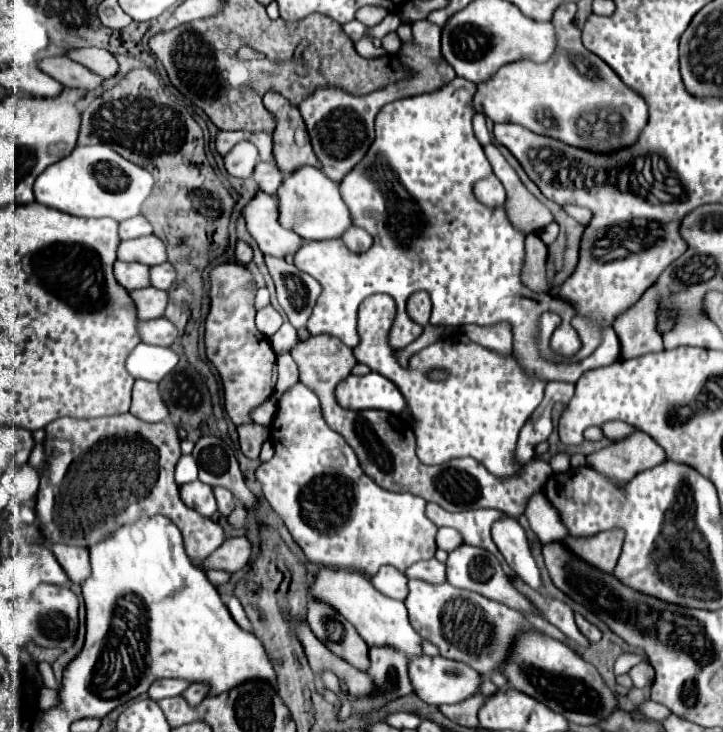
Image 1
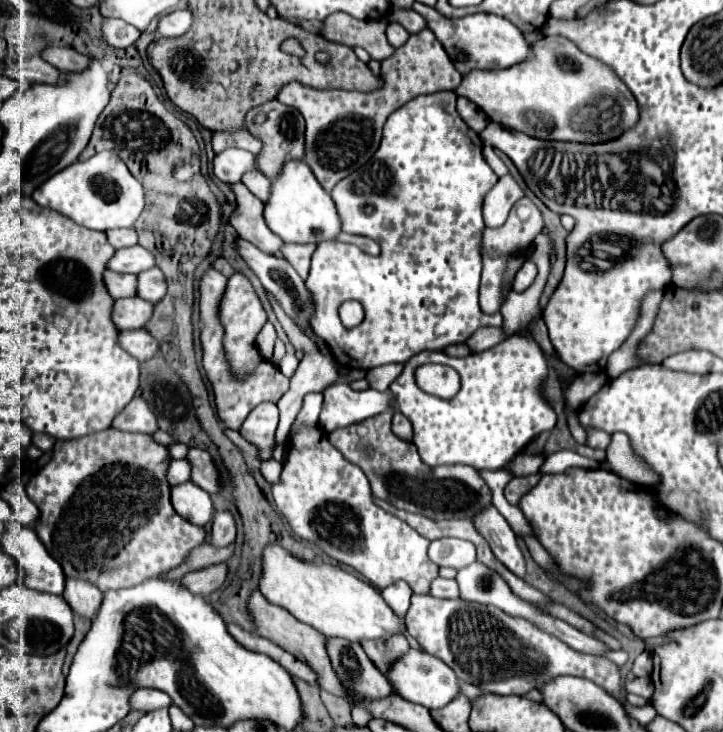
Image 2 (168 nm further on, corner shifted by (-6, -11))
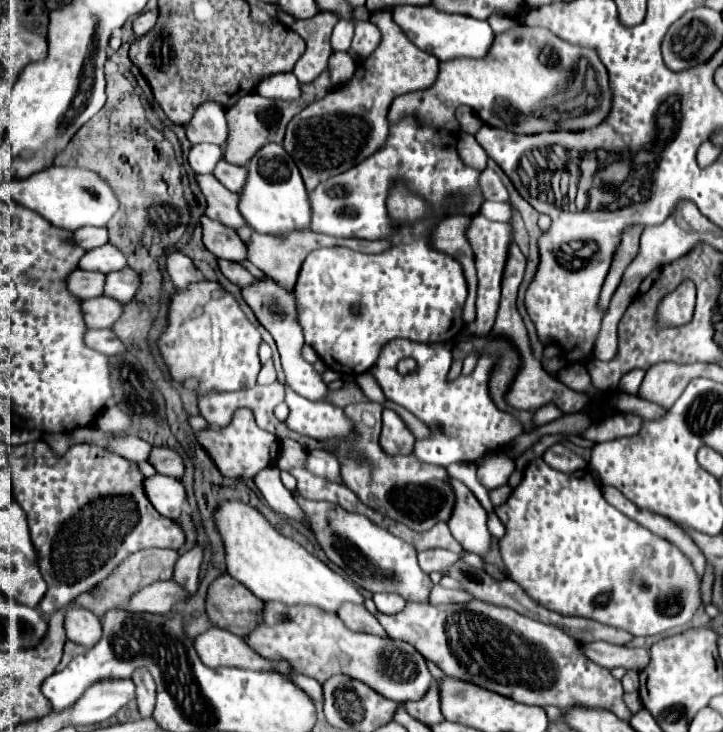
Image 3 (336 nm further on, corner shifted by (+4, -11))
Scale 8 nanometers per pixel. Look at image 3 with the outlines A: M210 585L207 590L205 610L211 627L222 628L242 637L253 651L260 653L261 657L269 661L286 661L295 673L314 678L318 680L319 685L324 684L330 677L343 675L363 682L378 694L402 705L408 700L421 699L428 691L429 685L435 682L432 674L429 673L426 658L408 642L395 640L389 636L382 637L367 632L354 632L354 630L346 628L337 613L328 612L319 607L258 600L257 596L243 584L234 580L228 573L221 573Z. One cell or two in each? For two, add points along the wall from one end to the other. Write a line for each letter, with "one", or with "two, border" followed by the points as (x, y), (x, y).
A: two, border (264, 602), (263, 609), (259, 613), (259, 621), (255, 627), (248, 634), (241, 636)

